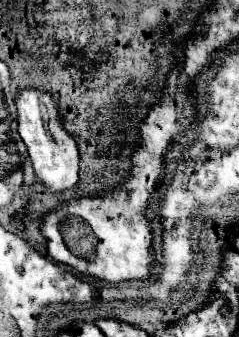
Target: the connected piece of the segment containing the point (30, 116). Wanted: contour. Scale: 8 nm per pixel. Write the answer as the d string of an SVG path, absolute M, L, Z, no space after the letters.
M26 89L16 99L18 105L18 133L28 147L30 161L34 165L36 179L50 191L50 193L62 193L68 187L74 187L78 183L78 149L74 139L62 129L60 113L54 103L54 99L48 93Z

